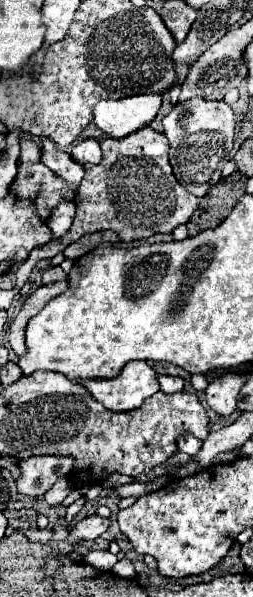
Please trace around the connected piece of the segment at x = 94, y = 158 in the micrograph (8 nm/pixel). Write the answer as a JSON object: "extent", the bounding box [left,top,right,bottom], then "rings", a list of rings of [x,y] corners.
{"extent":[70,138,102,164],"rings":[[[86,138],[86,140],[82,140],[74,146],[70,156],[78,164],[100,164],[102,150],[100,150],[100,144],[94,138]]]}

